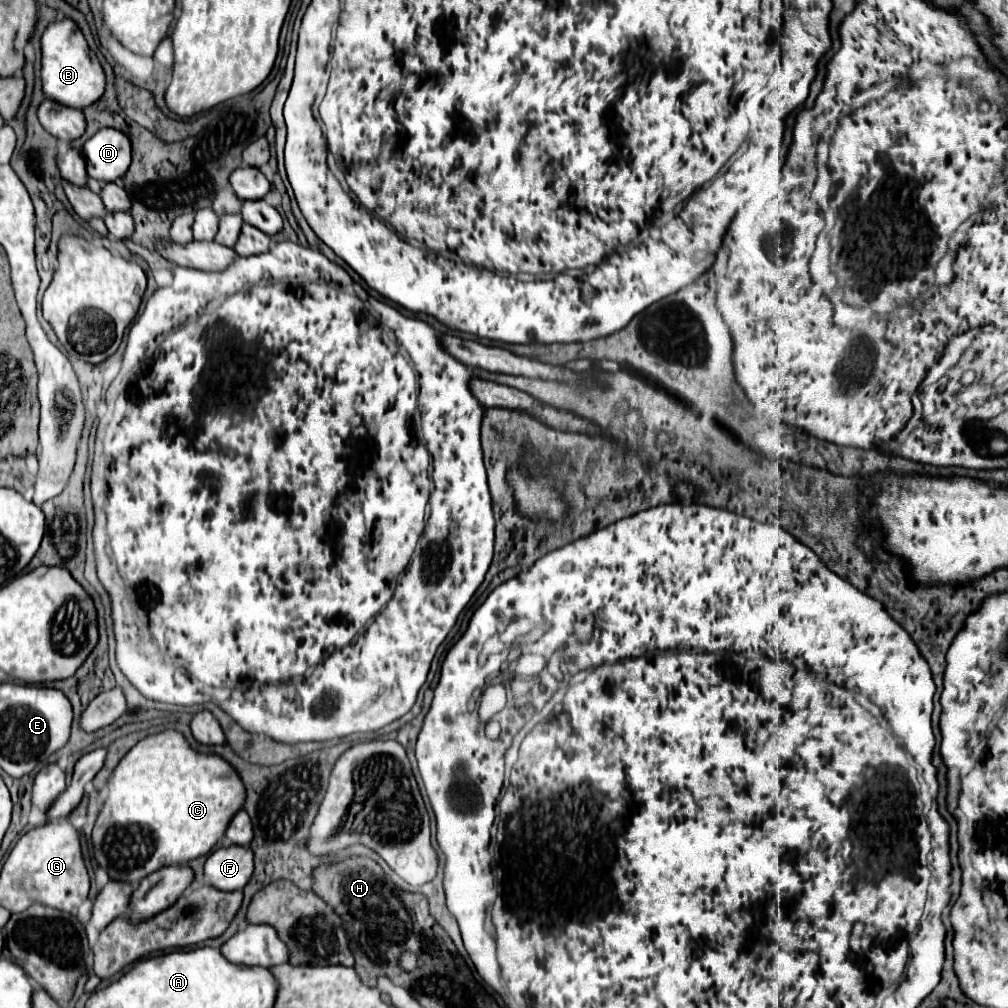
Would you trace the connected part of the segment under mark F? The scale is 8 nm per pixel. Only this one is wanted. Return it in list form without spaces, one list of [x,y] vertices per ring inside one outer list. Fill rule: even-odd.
[[[224,846],[212,852],[204,864],[204,874],[218,890],[242,890],[254,870],[252,852],[244,846]]]

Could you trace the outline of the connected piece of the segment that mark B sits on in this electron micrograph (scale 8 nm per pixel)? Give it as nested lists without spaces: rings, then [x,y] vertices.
[[[70,18],[54,20],[46,26],[42,38],[42,92],[70,108],[86,108],[104,92],[104,72],[96,54],[88,48],[78,24]]]

